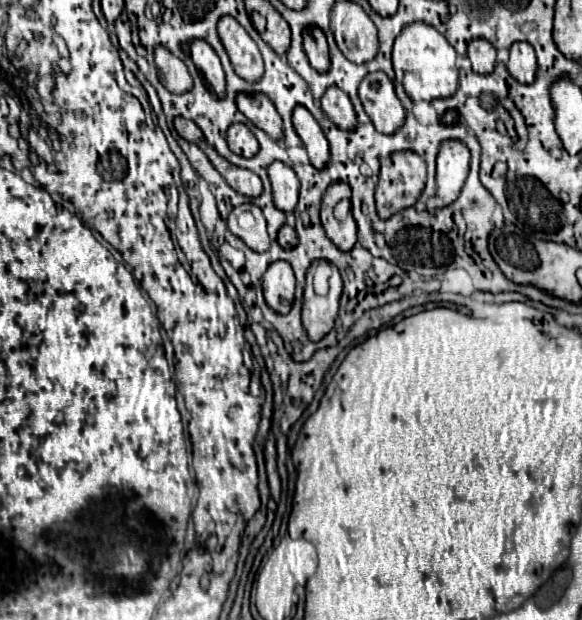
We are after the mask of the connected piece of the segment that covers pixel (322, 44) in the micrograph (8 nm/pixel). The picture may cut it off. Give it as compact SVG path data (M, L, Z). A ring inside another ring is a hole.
M308 27L308 29L304 29L302 39L304 39L304 51L310 59L310 65L316 71L324 73L330 67L330 57L328 57L328 43L326 43L322 29Z

